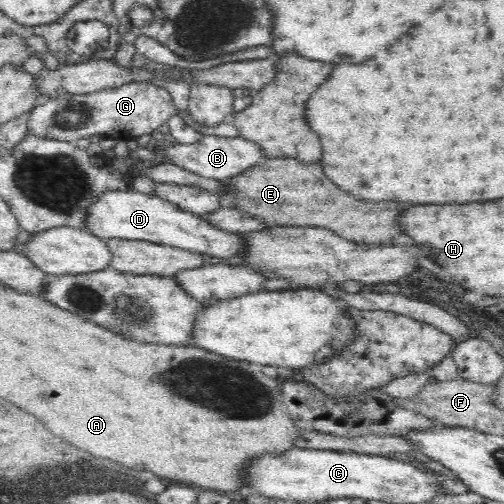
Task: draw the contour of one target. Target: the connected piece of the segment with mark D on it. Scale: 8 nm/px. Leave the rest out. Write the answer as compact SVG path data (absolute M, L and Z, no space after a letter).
M132 188L101 193L84 212L84 230L107 241L110 239L136 240L183 248L210 257L228 259L236 253L238 235L210 227L199 215L181 211L178 207L160 200L152 193L142 194Z

